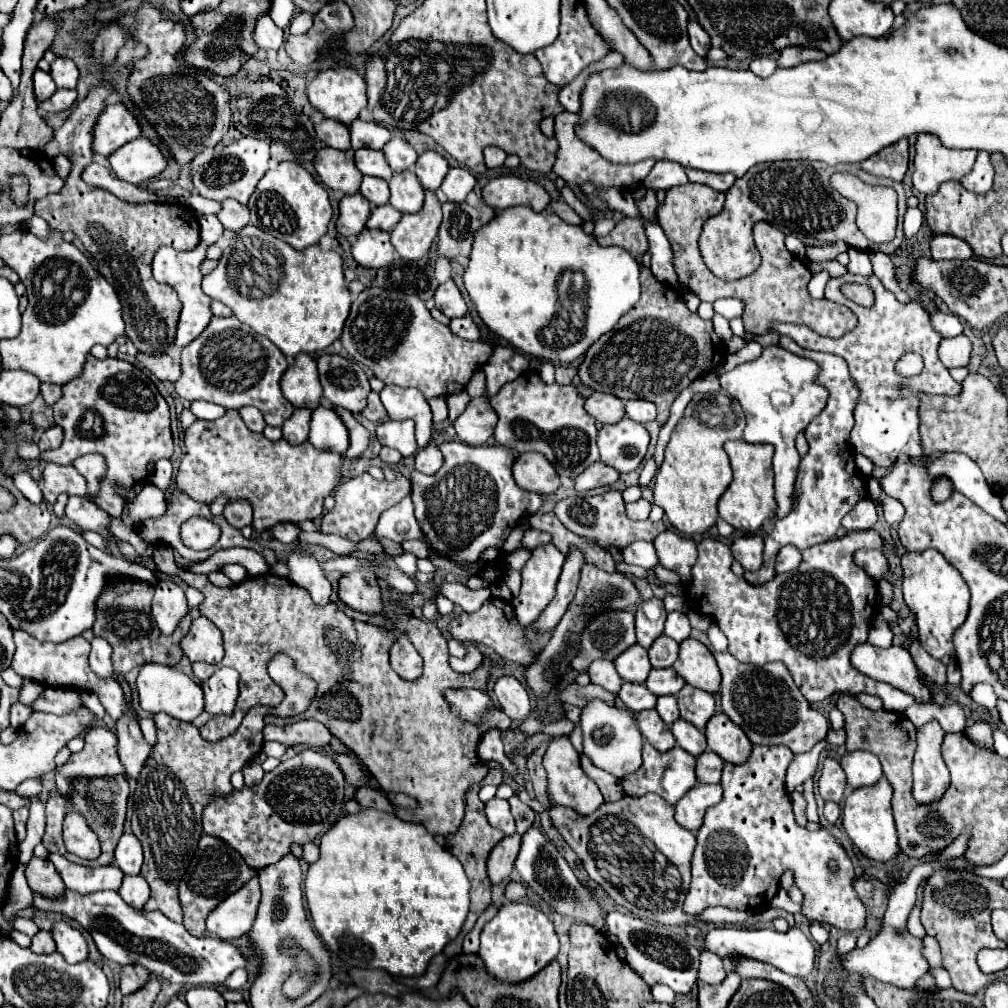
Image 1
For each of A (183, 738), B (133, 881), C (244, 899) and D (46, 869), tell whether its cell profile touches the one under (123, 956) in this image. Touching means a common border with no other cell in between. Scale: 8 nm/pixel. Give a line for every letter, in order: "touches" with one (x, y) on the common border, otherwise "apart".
A: touches (163, 914)
B: touches (127, 903)
C: touches (217, 937)
D: touches (49, 897)

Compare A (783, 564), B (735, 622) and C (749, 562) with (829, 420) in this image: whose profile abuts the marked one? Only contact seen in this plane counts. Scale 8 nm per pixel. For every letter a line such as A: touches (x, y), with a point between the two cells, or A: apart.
A: touches (779, 551)
B: touches (757, 584)
C: touches (762, 557)

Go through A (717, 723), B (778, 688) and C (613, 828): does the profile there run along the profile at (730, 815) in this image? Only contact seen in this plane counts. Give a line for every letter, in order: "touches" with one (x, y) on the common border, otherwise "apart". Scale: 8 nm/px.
A: touches (744, 760)
B: touches (776, 745)
C: touches (689, 887)

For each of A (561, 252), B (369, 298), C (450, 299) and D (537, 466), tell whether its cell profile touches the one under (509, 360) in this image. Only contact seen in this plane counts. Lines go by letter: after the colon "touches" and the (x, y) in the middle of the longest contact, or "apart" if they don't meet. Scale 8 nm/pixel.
A: touches (518, 350)
B: touches (488, 358)
C: apart
D: apart

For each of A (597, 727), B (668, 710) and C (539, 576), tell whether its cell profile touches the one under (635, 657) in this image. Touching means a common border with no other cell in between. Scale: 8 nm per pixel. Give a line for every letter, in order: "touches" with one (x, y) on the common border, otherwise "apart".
A: apart
B: apart
C: apart

